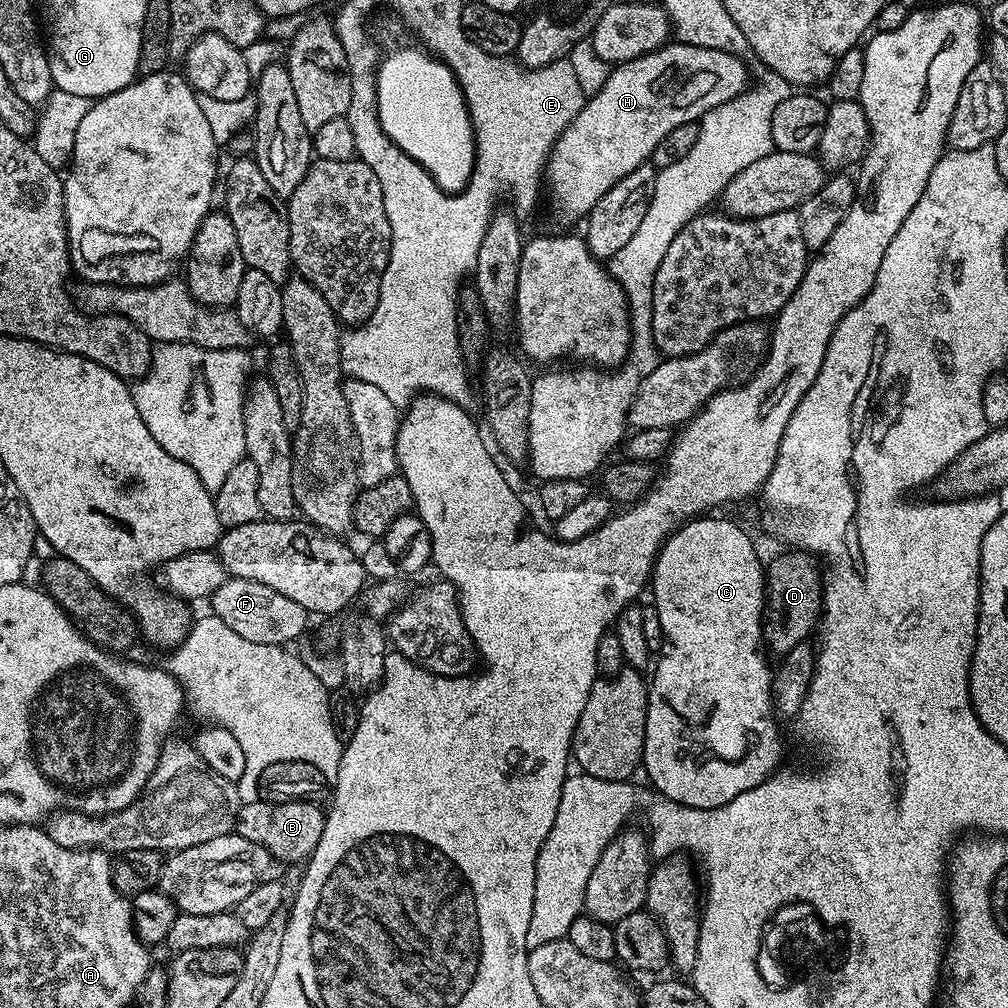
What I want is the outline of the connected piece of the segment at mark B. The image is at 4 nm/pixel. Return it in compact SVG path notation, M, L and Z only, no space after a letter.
M258 798L249 804L241 804L234 832L250 842L258 842L258 846L268 850L281 865L288 866L311 857L318 846L318 838L322 838L325 815L325 809L320 809L312 800L274 802Z

